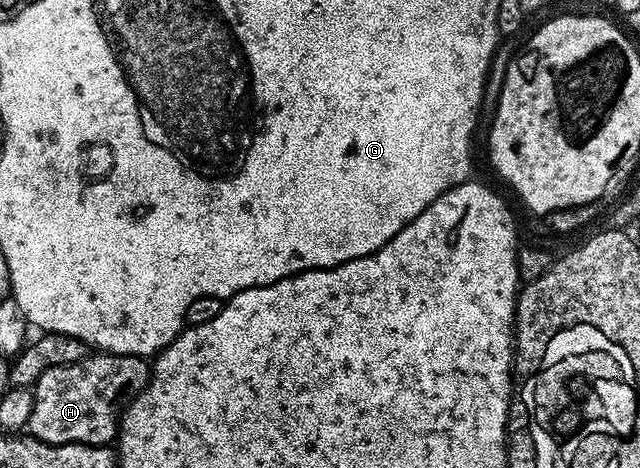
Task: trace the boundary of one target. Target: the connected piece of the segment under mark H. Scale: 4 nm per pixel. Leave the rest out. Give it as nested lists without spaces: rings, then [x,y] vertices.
[[[102,351],[94,355],[88,355],[82,361],[73,362],[72,365],[49,367],[49,371],[45,371],[45,375],[41,375],[41,379],[35,382],[35,402],[32,403],[31,414],[27,417],[26,432],[30,436],[50,445],[110,446],[116,440],[120,430],[119,419],[127,402],[147,385],[151,379],[151,371],[148,362],[141,357]]]

